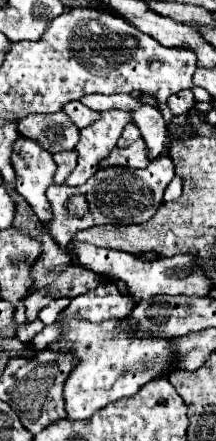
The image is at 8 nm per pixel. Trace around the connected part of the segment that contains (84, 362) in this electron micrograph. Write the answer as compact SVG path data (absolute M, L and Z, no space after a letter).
M58 315L58 319L66 321L64 335L58 343L50 347L76 351L78 357L78 363L64 387L68 419L90 419L90 415L94 415L98 409L106 407L108 403L138 393L140 387L146 385L150 379L162 377L174 361L170 339L136 337L132 331L126 331L124 319L106 321L100 325L88 323L80 317Z

